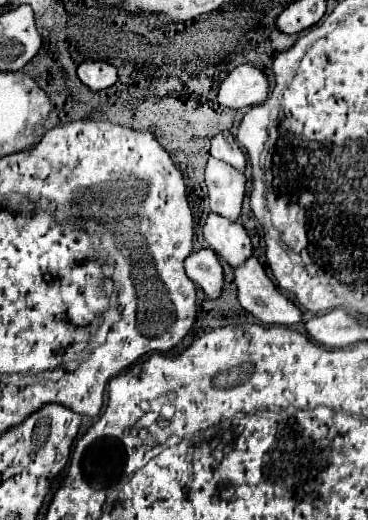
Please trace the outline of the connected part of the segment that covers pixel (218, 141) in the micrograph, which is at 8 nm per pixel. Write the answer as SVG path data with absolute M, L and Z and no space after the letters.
M221 131L217 135L213 135L211 139L211 151L209 151L215 159L225 161L229 165L233 165L237 171L245 171L245 155L239 149L235 137L231 135L231 131Z

